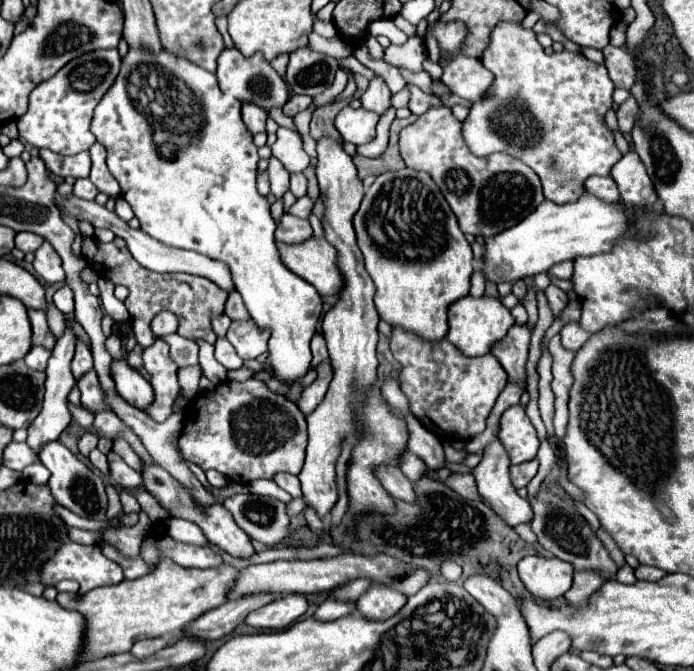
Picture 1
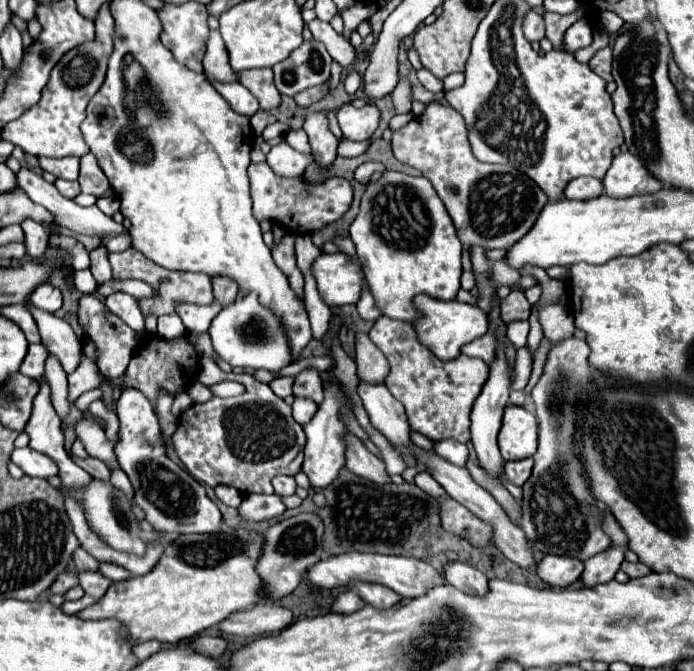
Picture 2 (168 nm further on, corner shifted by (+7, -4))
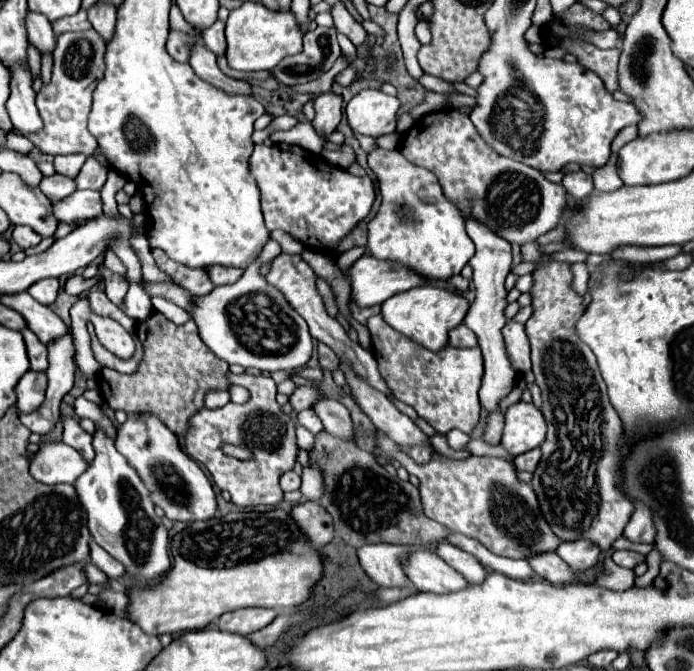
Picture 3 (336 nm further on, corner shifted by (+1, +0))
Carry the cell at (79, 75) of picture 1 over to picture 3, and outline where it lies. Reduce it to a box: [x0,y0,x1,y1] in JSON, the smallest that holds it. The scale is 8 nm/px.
[28,29,106,157]

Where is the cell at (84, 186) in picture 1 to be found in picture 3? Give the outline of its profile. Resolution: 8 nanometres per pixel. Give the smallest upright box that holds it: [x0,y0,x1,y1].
[40,175,76,201]

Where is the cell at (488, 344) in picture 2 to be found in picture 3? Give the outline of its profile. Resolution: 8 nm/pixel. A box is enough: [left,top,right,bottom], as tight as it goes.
[450,325,478,347]

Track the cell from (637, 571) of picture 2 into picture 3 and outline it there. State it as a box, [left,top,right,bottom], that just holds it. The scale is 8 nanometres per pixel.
[612,551,646,569]

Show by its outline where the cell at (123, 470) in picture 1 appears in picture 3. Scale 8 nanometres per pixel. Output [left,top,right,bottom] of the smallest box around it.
[64,417,94,463]

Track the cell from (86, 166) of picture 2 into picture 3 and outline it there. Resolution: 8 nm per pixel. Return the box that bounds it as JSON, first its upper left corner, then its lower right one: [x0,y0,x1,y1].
[76,157,108,191]

